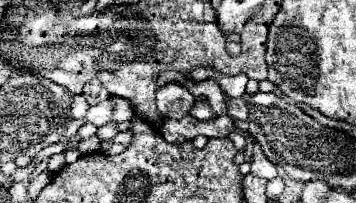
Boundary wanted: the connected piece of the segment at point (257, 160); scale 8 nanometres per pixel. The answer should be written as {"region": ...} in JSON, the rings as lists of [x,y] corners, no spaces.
{"region":[[[254,144],[252,148],[252,166],[250,166],[250,174],[258,176],[258,178],[266,178],[272,180],[278,176],[278,170],[274,164],[270,164],[270,160],[262,154],[260,144]]]}

